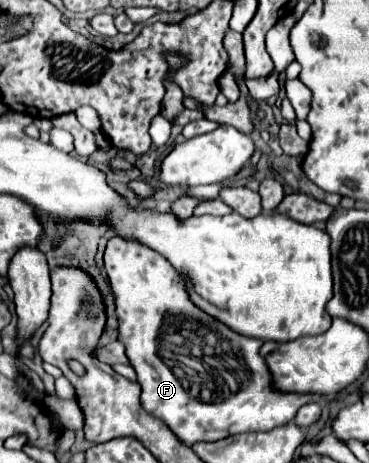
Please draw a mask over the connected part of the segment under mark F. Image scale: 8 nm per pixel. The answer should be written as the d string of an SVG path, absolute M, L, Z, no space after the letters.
M112 238L108 240L106 244L106 252L104 252L104 268L106 268L106 274L108 274L108 280L110 280L110 286L112 286L112 292L114 292L114 300L116 300L116 316L118 316L118 340L126 346L126 356L132 364L132 368L136 370L138 374L138 382L142 386L142 394L140 394L140 402L144 406L144 410L148 410L152 416L160 418L166 422L166 426L170 430L174 430L174 434L184 442L184 444L196 444L196 442L214 442L214 440L220 440L220 438L226 438L228 434L240 434L240 432L268 432L272 428L278 428L282 424L288 424L294 420L296 412L304 406L304 404L310 404L310 402L330 402L332 396L320 396L320 394L288 394L288 392L280 392L274 388L272 384L272 374L268 370L268 364L266 360L260 356L260 348L262 348L262 340L258 338L248 338L248 336L242 336L234 330L230 330L226 324L218 322L216 318L208 316L206 312L202 312L188 296L188 290L186 290L186 282L184 278L174 270L174 266L164 258L160 256L158 252L150 250L148 246L142 246L138 240L130 238L130 240L124 240L124 238Z

